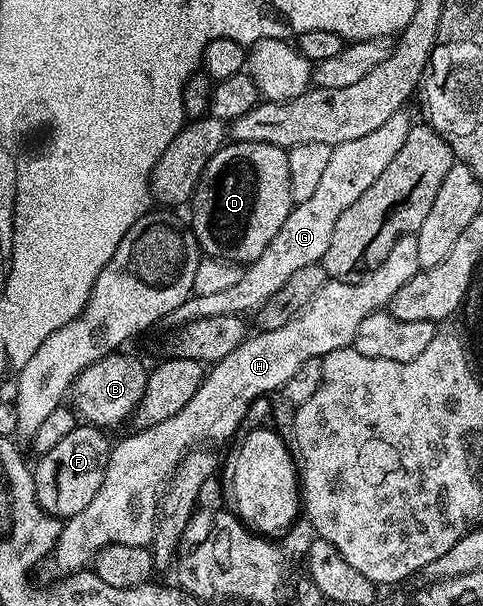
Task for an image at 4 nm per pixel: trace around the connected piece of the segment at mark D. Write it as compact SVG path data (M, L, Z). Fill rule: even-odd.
M232 140L224 144L209 159L205 171L195 188L195 195L189 202L191 217L189 224L199 240L200 250L206 256L219 257L223 261L250 263L256 261L273 243L273 235L281 231L281 223L290 215L293 208L289 191L289 159L287 150L273 143L245 143Z

